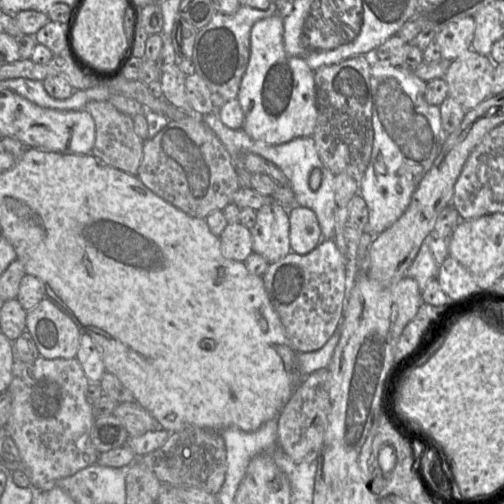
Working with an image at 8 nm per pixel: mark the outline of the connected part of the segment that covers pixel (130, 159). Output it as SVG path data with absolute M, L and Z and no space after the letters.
M90 101L85 110L91 114L95 123L92 155L106 165L137 175L142 161L144 140L134 130L133 117L120 112L108 101Z

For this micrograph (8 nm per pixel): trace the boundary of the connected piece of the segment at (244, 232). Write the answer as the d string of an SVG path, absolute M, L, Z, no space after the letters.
M228 224L219 240L222 254L227 259L244 262L253 253L250 229L241 224Z

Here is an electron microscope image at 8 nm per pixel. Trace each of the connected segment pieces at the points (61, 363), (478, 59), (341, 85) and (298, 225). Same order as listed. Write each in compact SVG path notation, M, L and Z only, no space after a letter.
M40 356L31 363L15 359L13 379L7 390L12 398L12 408L5 429L15 442L21 461L30 472L33 490L50 490L57 480L69 477L97 462L99 454L91 441L94 417L92 406L86 398L88 385L89 380L76 358L48 360Z
M472 49L450 61L443 77L448 85L449 97L455 99L466 111L475 108L492 96L494 67L495 63L490 56L481 55Z
M358 55L314 73L317 121L312 138L319 158L335 176L345 173L358 182L370 162L374 142L370 66L370 57Z
M288 207L291 252L305 255L323 240L316 214L307 207Z

